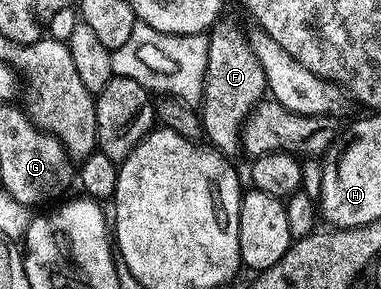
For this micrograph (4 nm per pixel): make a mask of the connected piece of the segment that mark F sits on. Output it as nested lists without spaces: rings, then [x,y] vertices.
[[[231,16],[215,20],[207,36],[207,74],[201,101],[202,131],[206,139],[224,154],[237,152],[241,146],[238,133],[243,119],[252,105],[264,99],[267,91],[267,79],[248,33],[243,33],[242,26]]]

